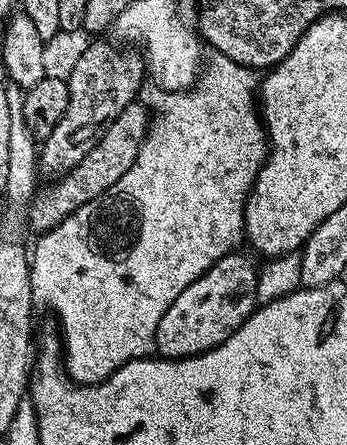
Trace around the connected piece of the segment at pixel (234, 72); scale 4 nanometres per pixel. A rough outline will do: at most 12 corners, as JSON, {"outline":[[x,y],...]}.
{"outline":[[260,76],[151,87],[136,162],[37,237],[35,305],[98,386],[243,243]]}

